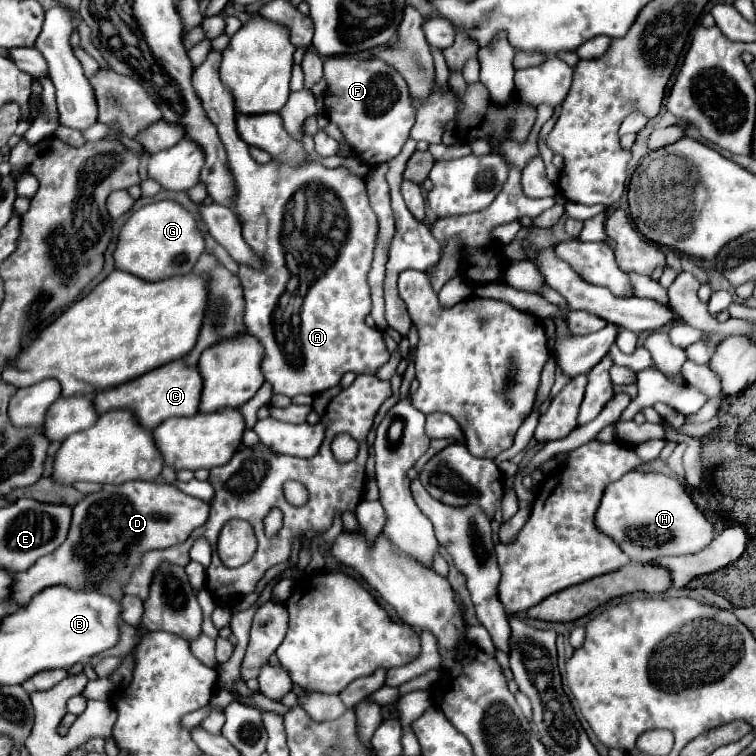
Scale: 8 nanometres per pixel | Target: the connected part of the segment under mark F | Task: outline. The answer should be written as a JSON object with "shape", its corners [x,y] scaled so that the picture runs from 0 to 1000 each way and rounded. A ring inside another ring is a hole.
{"shape":[[[462,73],[433,75],[427,83],[433,120],[427,144],[464,189],[470,205],[485,218],[512,216],[525,208],[549,163],[549,142],[530,97],[507,78],[472,78]]]}

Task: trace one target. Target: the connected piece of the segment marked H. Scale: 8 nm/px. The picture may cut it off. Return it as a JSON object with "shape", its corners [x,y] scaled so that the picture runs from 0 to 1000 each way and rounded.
{"shape":[[[835,623],[808,639],[800,647],[787,689],[790,697],[811,710],[840,745],[888,734],[911,734],[933,726],[946,710],[946,689],[919,668],[909,642],[901,634],[877,626]]]}

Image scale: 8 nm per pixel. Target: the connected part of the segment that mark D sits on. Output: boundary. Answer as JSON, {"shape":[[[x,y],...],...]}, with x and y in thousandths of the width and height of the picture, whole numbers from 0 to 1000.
{"shape":[[[171,636],[160,642],[139,642],[128,652],[112,655],[97,673],[97,692],[91,700],[89,716],[70,731],[54,737],[41,753],[20,761],[17,771],[17,795],[38,798],[38,792],[70,774],[91,774],[97,779],[128,779],[149,792],[160,792],[160,776],[173,763],[176,750],[181,750],[187,734],[200,726],[224,726],[234,718],[242,718],[255,700],[266,697],[276,681],[276,668],[266,660],[258,660],[229,642],[208,642],[197,636]]]}

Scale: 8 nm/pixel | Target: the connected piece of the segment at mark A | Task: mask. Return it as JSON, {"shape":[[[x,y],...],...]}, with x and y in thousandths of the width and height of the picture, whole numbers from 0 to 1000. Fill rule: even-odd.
{"shape":[[[279,67],[274,73],[274,78],[258,91],[255,97],[255,115],[261,118],[261,126],[266,128],[269,134],[269,142],[274,147],[274,155],[279,157],[279,163],[287,168],[290,173],[290,181],[300,197],[300,208],[303,208],[303,221],[311,231],[311,239],[313,239],[313,276],[311,282],[316,284],[319,290],[319,298],[321,298],[321,313],[327,319],[327,324],[345,340],[348,351],[351,351],[351,358],[337,358],[337,356],[329,356],[329,353],[316,353],[316,369],[319,369],[319,380],[321,380],[321,396],[324,396],[324,411],[327,411],[327,419],[324,419],[324,433],[332,443],[337,443],[348,459],[351,459],[351,475],[348,475],[348,493],[351,493],[351,501],[358,507],[361,512],[361,520],[372,520],[372,522],[380,522],[380,525],[390,525],[390,522],[419,522],[425,517],[433,517],[443,509],[448,509],[451,499],[459,493],[459,491],[467,491],[467,493],[488,493],[488,496],[496,496],[499,488],[504,483],[509,483],[515,478],[515,467],[512,467],[512,459],[509,459],[509,451],[507,451],[507,443],[488,433],[483,427],[483,419],[488,417],[491,411],[491,393],[488,393],[488,377],[485,377],[485,361],[491,356],[491,345],[493,345],[493,329],[496,329],[496,311],[499,311],[499,284],[493,282],[491,271],[488,271],[488,263],[485,263],[485,253],[483,253],[483,239],[464,231],[456,221],[446,221],[446,224],[433,224],[427,221],[422,213],[406,213],[406,216],[398,216],[398,218],[390,218],[390,221],[382,221],[382,218],[372,218],[372,216],[364,216],[364,213],[356,213],[353,218],[343,218],[332,210],[329,205],[329,192],[319,187],[313,171],[311,171],[311,139],[308,139],[308,128],[306,123],[300,120],[300,115],[292,110],[290,104],[290,86],[292,86],[292,67]]]}

